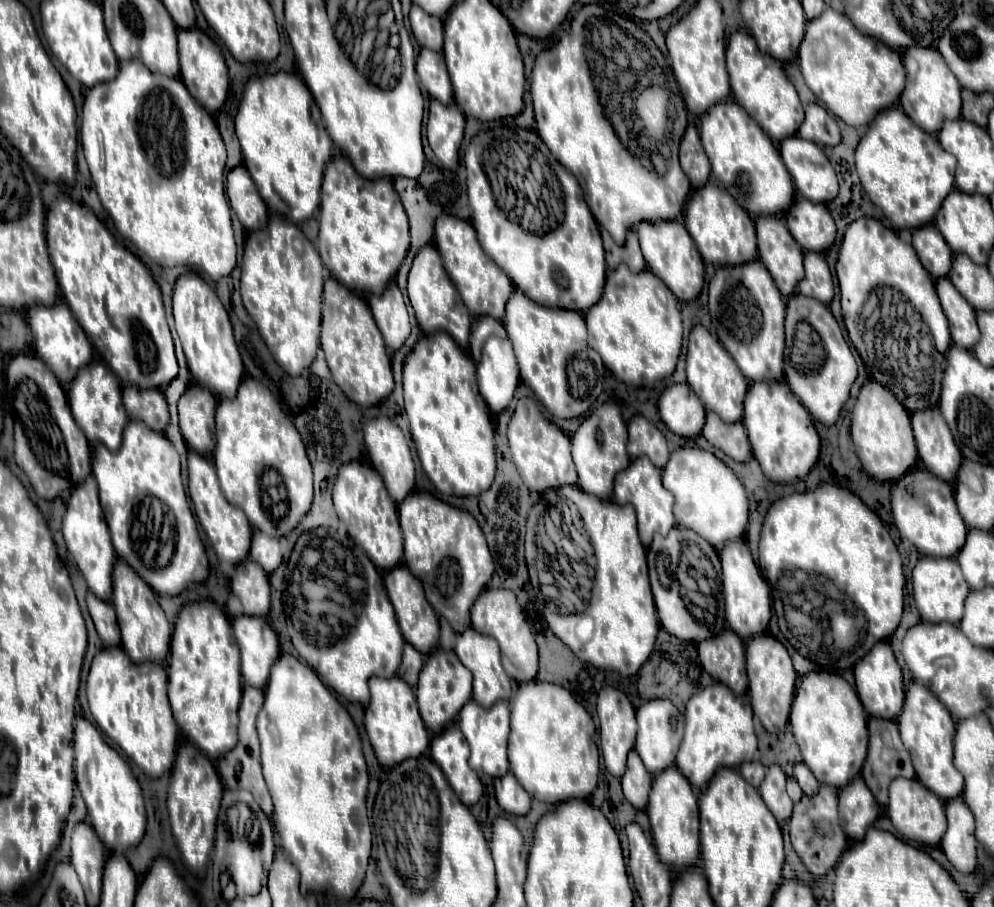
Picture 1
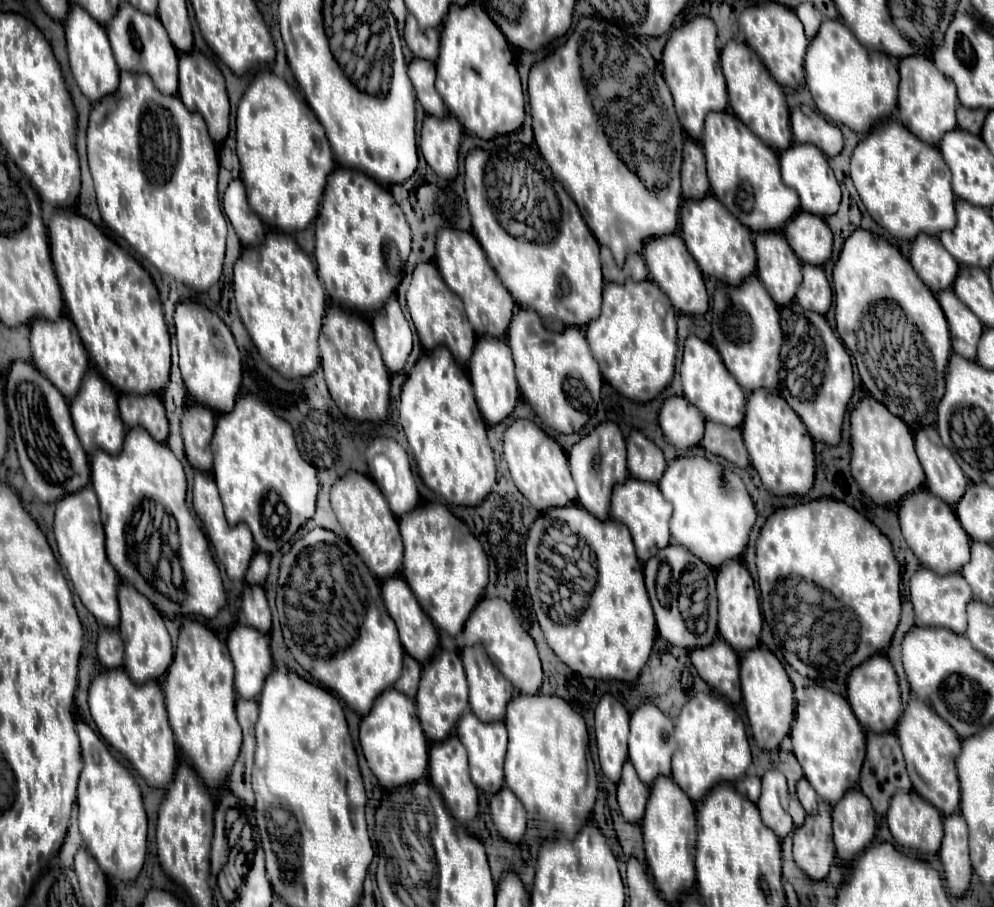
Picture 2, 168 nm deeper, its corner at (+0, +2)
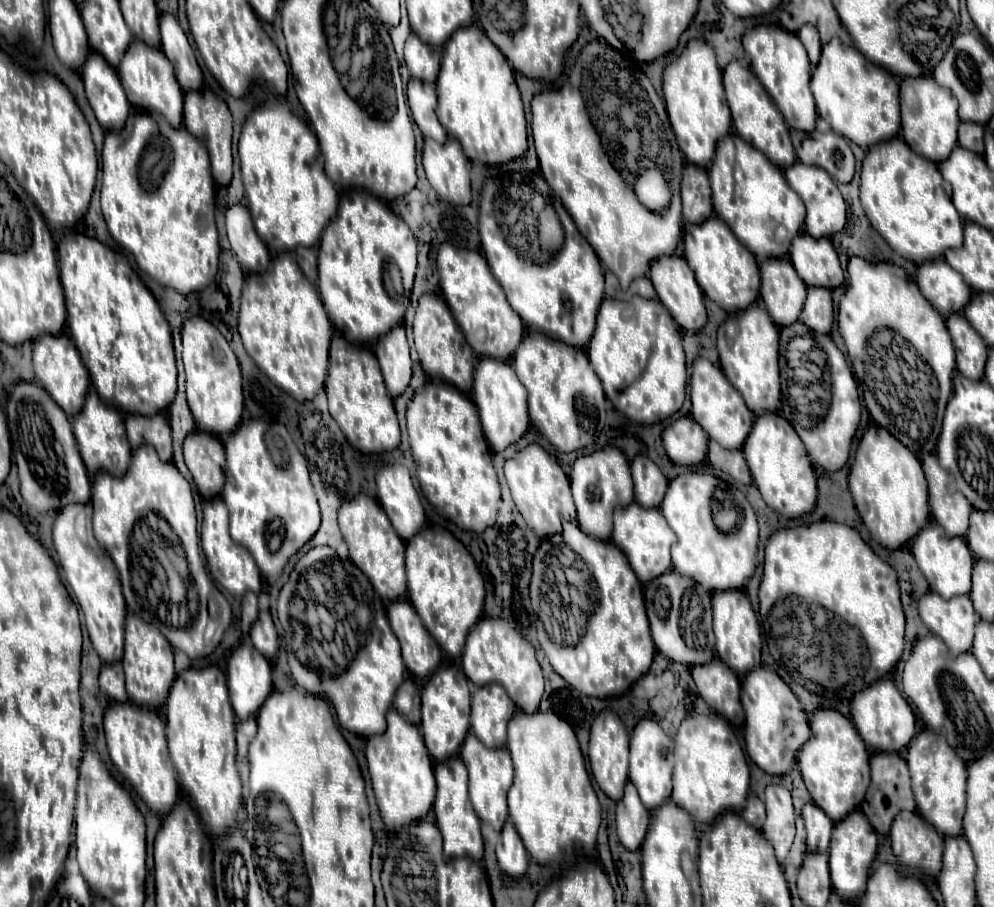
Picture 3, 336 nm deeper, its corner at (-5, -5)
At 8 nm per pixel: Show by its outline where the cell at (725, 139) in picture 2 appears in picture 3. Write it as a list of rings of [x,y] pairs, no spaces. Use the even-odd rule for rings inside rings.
[[[739,135],[721,139],[715,159],[707,171],[713,191],[713,209],[733,235],[759,259],[783,259],[789,255],[793,237],[805,223],[805,205],[785,183],[783,171],[773,167],[761,151],[753,151]]]

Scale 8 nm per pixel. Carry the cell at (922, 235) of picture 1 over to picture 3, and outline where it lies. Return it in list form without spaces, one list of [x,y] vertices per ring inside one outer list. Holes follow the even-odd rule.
[[[935,259],[933,263],[923,263],[917,269],[915,283],[925,295],[925,299],[941,313],[941,315],[951,315],[951,313],[961,313],[963,307],[971,299],[969,287],[965,287],[965,281],[949,263],[943,259]]]

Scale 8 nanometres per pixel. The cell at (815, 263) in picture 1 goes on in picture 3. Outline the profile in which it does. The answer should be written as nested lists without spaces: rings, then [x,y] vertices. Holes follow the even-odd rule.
[[[809,287],[807,289],[807,301],[801,311],[799,321],[803,321],[809,329],[817,333],[829,335],[833,325],[833,301],[831,291],[825,291],[821,287]]]

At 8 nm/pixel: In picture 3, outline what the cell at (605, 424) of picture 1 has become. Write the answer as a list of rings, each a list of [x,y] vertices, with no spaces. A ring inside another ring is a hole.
[[[607,447],[591,455],[579,457],[571,473],[571,491],[577,505],[577,523],[589,537],[609,541],[613,531],[613,511],[633,503],[633,481],[629,475],[629,463],[617,447]]]

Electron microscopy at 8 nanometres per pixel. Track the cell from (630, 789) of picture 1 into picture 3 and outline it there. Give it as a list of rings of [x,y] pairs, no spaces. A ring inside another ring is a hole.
[[[633,783],[625,785],[625,795],[617,803],[615,811],[615,827],[621,845],[627,851],[639,851],[649,825],[649,811],[641,807],[641,799]]]

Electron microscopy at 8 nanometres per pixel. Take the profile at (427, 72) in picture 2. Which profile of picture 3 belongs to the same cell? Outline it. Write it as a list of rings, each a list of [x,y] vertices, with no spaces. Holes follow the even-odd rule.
[[[411,79],[409,89],[407,89],[407,101],[409,101],[411,117],[417,123],[417,127],[421,129],[423,137],[433,139],[437,143],[445,143],[447,141],[445,129],[441,127],[441,123],[435,115],[435,107],[437,107],[435,87],[429,87],[429,83]]]

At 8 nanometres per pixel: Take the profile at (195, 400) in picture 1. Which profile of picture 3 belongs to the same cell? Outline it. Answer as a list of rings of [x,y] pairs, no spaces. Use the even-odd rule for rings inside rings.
[[[195,431],[185,439],[183,451],[187,469],[203,499],[217,497],[225,483],[225,451],[221,441],[215,435]]]

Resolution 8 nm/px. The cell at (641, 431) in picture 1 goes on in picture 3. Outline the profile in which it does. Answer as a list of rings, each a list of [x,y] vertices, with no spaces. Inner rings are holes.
[[[637,455],[631,463],[633,483],[635,483],[635,501],[645,509],[661,505],[661,499],[667,491],[669,481],[663,477],[661,469],[645,455]]]

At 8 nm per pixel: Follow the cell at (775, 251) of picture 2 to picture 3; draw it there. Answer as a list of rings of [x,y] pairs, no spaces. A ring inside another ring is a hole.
[[[767,259],[761,263],[761,299],[777,327],[793,325],[799,319],[805,295],[807,287],[801,283],[801,279],[797,279],[797,271],[793,271],[793,265],[787,259]]]

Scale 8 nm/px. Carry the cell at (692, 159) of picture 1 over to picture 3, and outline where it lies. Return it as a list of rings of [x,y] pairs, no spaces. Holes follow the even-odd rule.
[[[687,165],[683,169],[681,199],[683,199],[683,219],[687,223],[703,223],[713,215],[709,177],[705,169],[695,165]]]

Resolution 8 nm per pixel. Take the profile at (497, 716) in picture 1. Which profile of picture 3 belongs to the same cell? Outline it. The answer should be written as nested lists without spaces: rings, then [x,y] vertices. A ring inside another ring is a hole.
[[[469,733],[459,757],[469,771],[469,797],[475,815],[479,817],[479,821],[489,823],[495,831],[501,831],[503,823],[507,821],[507,791],[513,785],[513,763],[509,759],[509,751],[505,747],[501,751],[489,751],[487,747],[481,747],[481,743],[477,743],[477,737],[473,733]]]

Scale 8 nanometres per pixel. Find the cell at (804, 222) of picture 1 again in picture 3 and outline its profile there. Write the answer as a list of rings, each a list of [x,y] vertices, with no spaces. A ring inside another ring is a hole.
[[[801,233],[793,239],[789,259],[807,287],[837,289],[843,283],[843,269],[829,239],[809,239]]]

